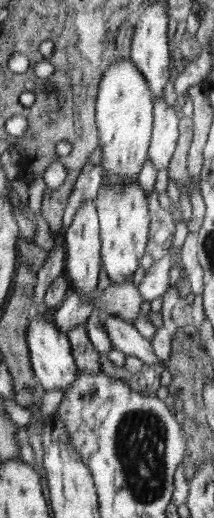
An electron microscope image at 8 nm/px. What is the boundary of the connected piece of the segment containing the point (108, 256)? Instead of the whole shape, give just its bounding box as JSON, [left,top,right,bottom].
[95,176,151,285]

